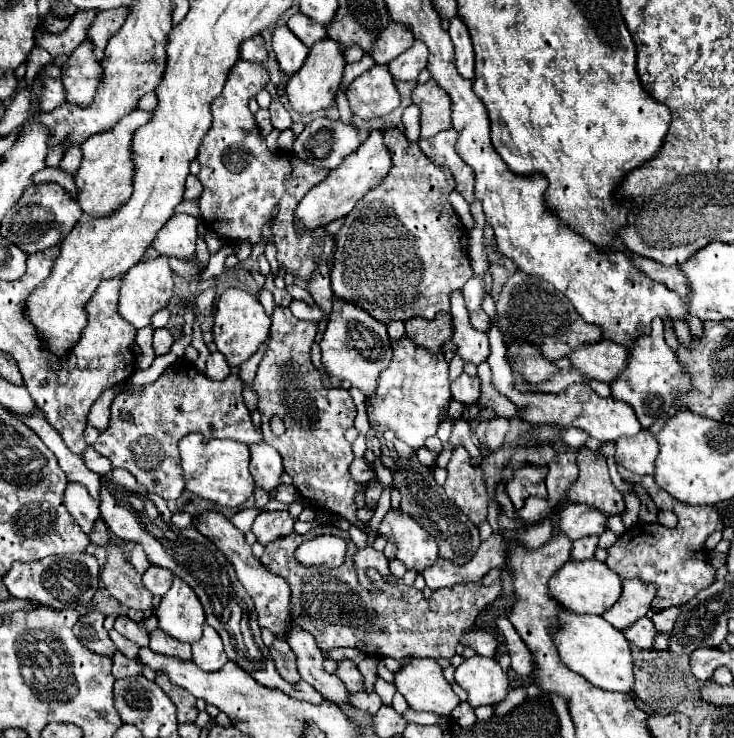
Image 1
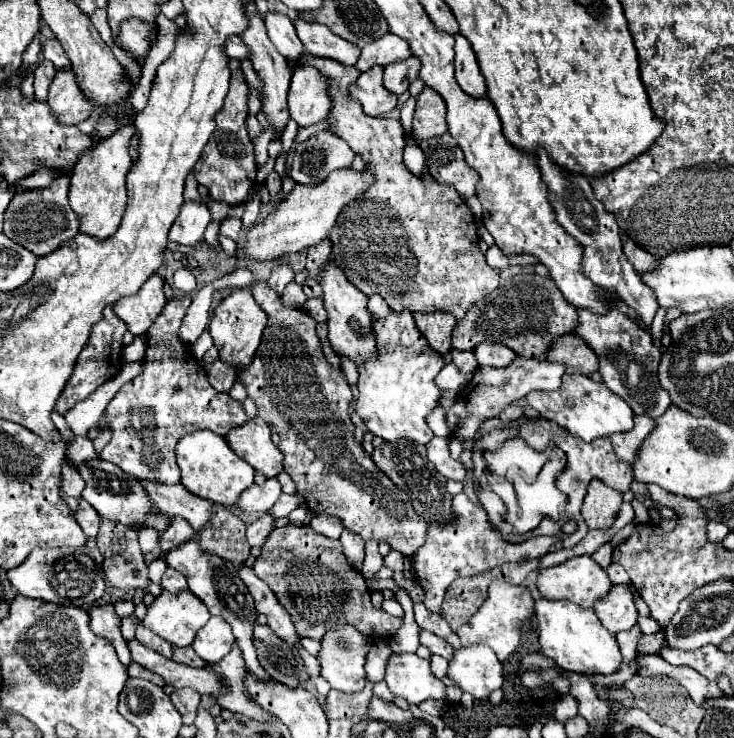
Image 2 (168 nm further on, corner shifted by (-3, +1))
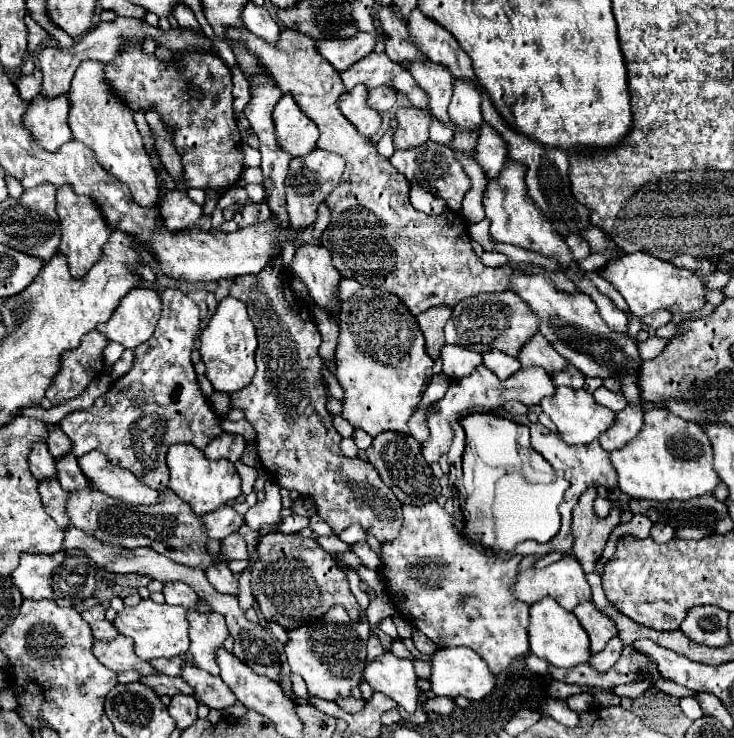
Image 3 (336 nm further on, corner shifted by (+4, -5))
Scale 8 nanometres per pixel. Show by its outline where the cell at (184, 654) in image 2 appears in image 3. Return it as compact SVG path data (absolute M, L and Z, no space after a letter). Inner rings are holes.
M183 658L183 680L193 688L195 698L199 704L205 704L207 708L225 710L231 704L235 704L235 694L227 688L227 684L221 680L221 676L213 676L209 672L203 672L201 668L193 666L187 658Z

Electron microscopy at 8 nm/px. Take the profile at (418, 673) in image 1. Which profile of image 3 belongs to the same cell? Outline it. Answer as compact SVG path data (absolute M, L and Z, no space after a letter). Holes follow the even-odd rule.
M385 652L383 656L365 666L363 678L371 684L373 690L383 692L391 700L399 702L399 706L407 712L417 710L421 690L411 660L397 658L391 652Z

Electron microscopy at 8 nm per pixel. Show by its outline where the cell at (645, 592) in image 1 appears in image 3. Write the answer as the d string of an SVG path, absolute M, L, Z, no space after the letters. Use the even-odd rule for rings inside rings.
M583 602L579 604L573 614L579 618L581 626L589 634L591 642L591 652L599 652L605 648L605 644L617 636L615 624L611 624L611 616L603 616L603 612L593 604L593 602Z

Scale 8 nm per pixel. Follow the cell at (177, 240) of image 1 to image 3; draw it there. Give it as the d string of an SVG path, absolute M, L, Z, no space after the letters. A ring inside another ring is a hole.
M173 190L163 200L161 216L165 218L165 228L169 232L179 232L197 226L203 216L203 208L195 204L185 192Z

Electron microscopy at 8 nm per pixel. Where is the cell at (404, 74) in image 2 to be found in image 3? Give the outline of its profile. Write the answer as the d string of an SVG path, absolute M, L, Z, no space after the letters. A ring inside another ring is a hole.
M373 88L369 90L369 106L375 108L377 112L391 110L397 102L397 92L395 88Z

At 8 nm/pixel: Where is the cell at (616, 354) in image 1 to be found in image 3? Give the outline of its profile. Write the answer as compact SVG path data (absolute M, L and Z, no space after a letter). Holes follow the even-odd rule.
M537 334L533 336L525 348L519 352L519 362L521 366L525 368L531 368L531 366L541 366L545 368L549 374L555 374L559 370L565 370L567 366L567 360L563 360L553 348L551 344L547 344L547 338Z

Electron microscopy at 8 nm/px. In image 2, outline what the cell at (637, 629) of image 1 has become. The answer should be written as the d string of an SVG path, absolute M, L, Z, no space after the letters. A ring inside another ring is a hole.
M634 626L632 630L626 630L626 632L618 632L616 634L616 640L618 640L618 646L620 646L620 652L622 652L622 662L624 664L630 664L634 658L636 658L636 644L638 644L638 636L640 636L640 628Z

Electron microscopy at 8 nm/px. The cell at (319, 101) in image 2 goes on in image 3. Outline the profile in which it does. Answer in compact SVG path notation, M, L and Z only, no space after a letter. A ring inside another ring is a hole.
M283 94L279 104L273 110L277 140L283 150L287 150L293 158L307 156L319 138L317 124L295 104L291 94Z

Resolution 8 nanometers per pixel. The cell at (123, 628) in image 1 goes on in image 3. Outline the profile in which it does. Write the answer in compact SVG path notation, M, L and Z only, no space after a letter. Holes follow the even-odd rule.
M167 658L167 660L151 660L151 666L157 672L163 672L167 676L179 676L181 672L181 658Z

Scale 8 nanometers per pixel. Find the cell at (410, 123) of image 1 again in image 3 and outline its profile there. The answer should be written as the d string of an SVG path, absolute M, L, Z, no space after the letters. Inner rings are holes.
M411 184L411 204L425 214L441 214L443 210L447 210L447 204L439 198L435 198L431 192L427 192L427 188L419 186L419 184Z

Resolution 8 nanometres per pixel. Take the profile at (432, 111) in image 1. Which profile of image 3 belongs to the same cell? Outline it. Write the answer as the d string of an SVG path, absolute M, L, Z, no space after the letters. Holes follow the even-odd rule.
M399 108L395 112L399 130L395 132L395 148L415 148L419 144L425 144L429 140L429 126L433 122L433 116L429 112L423 112L423 108Z

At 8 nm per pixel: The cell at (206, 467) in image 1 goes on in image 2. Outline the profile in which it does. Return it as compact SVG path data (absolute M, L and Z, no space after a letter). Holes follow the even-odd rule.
M210 430L186 434L176 444L176 462L182 470L182 484L186 490L222 506L232 506L238 500L238 494L242 494L242 490L254 484L254 468L250 468L230 450L224 436L218 436Z

